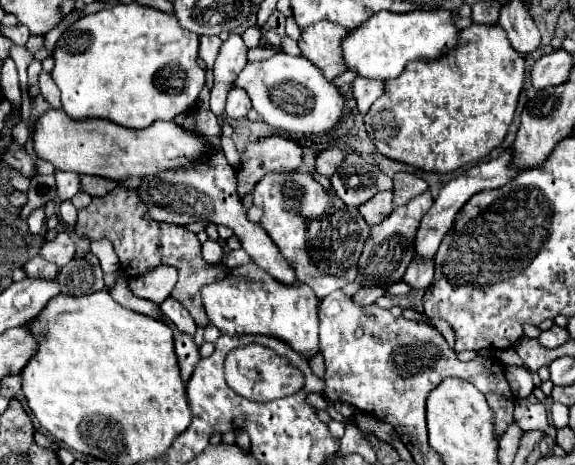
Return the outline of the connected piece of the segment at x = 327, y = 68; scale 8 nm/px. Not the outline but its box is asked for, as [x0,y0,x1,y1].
[298,21,350,81]

